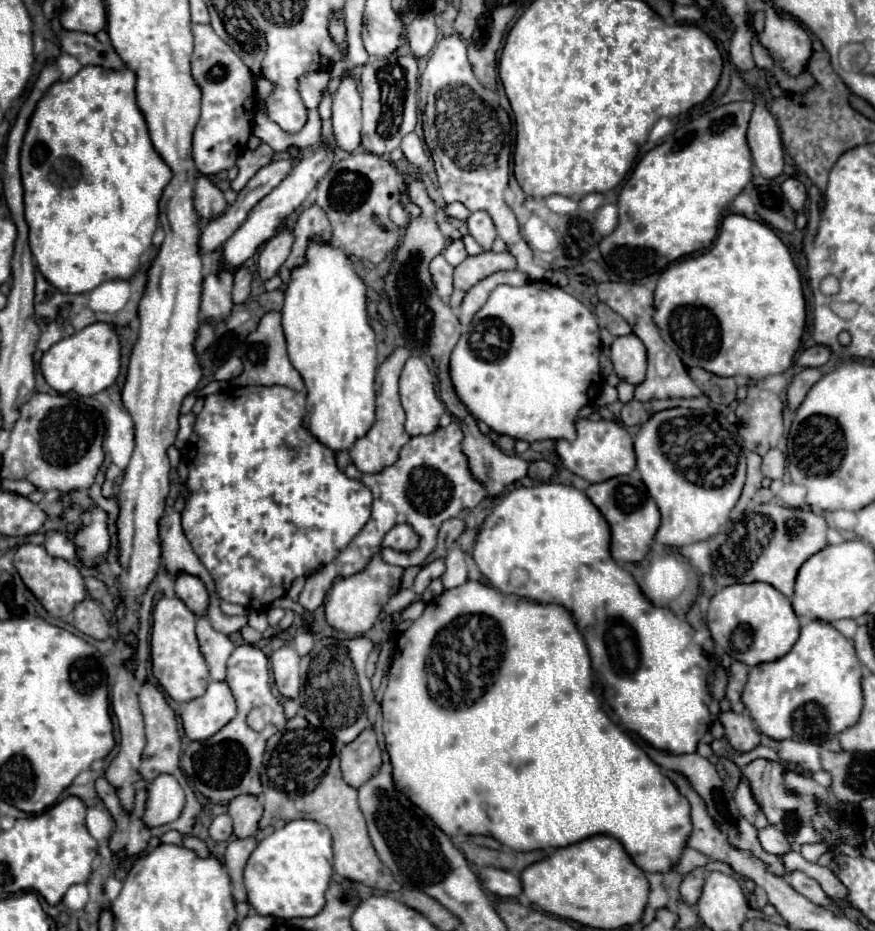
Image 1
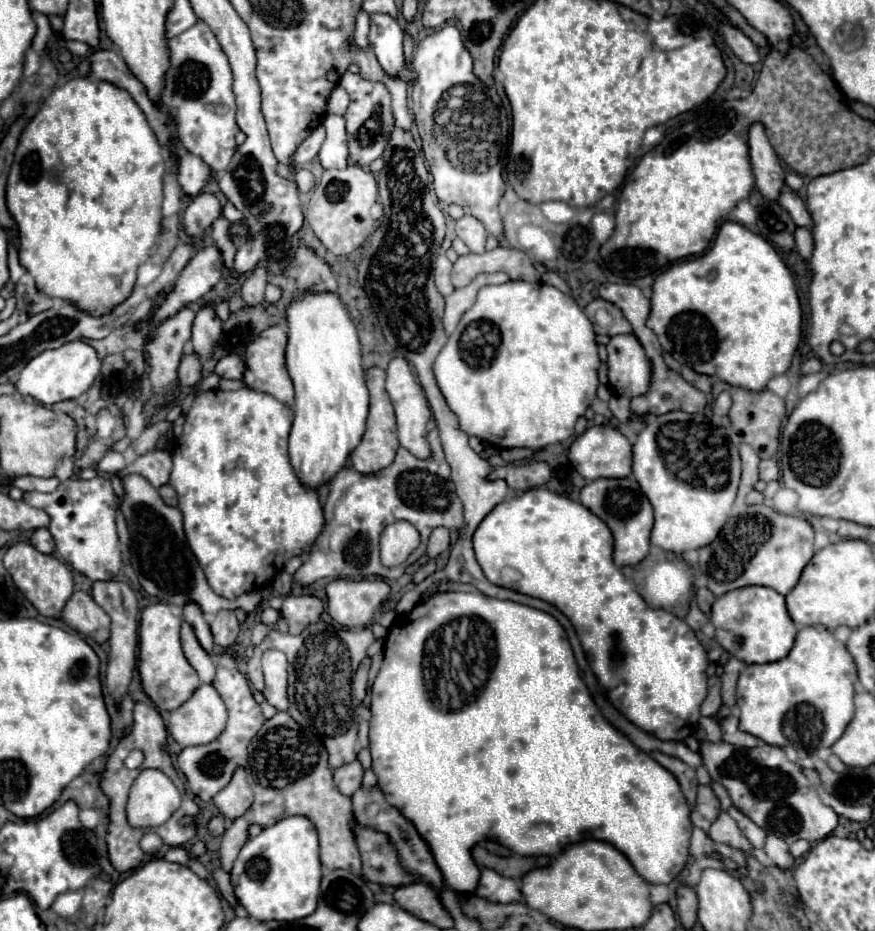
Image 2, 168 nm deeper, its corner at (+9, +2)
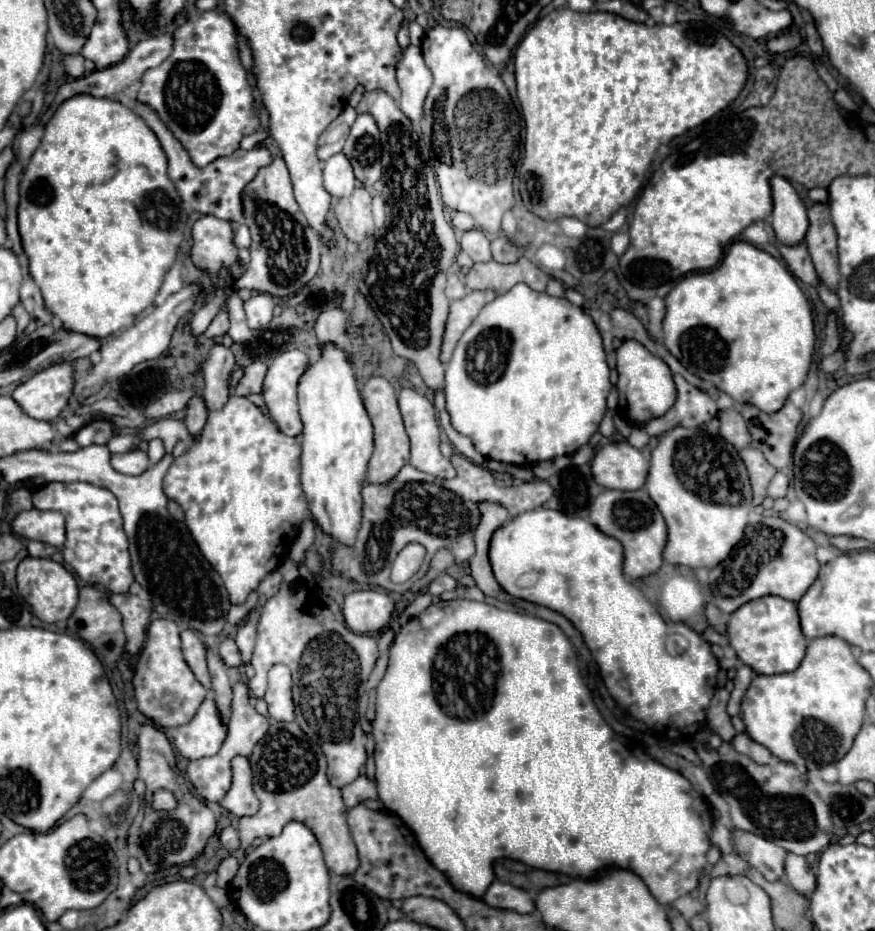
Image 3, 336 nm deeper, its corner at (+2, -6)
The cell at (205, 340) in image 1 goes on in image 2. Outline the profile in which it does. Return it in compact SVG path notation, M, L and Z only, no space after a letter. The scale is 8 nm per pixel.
M195 352L183 356L179 366L179 380L181 380L181 386L187 386L187 388L195 386L201 380L201 358Z

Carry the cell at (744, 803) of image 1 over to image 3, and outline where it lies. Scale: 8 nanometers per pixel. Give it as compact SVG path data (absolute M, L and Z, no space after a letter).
M736 830L734 832L734 850L740 858L744 858L752 868L756 868L768 882L776 882L784 878L784 860L786 850L776 846L774 842L760 838L750 832Z

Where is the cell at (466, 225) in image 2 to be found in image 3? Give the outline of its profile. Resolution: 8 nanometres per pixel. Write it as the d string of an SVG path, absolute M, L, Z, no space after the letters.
M468 230L460 240L462 252L466 252L474 262L490 262L490 240L482 230Z

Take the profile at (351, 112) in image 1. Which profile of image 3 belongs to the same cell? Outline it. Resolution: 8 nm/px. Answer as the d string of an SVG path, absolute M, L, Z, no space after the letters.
M342 152L324 162L324 188L332 198L350 196L350 192L354 192L356 188L354 172Z

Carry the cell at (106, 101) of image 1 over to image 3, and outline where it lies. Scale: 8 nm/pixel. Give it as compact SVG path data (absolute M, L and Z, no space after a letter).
M90 94L72 96L70 100L60 104L60 108L54 112L50 122L46 124L42 142L36 148L36 152L32 154L30 164L26 166L24 176L20 180L18 228L20 228L24 252L28 256L30 276L34 278L36 286L40 288L46 308L62 322L64 328L70 328L70 332L86 332L86 336L98 336L98 340L110 338L112 334L120 332L122 328L132 326L136 316L154 302L154 298L164 282L164 274L172 268L172 264L176 260L178 248L184 240L184 226L186 226L186 214L182 210L182 200L180 200L172 180L168 178L166 170L168 170L168 160L166 160L166 154L164 154L162 146L158 144L158 138L154 136L154 132L150 132L150 128L146 128L146 122L138 114L134 114L130 108L126 108L124 104L120 104L116 100L94 98Z

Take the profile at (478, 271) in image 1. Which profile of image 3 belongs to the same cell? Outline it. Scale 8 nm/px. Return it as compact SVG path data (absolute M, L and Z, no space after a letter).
M520 258L518 264L498 264L498 262L486 262L486 264L474 264L466 276L466 286L470 290L494 290L496 294L508 292L514 284L524 282L530 288L544 292L550 276L544 274L540 268L536 268L530 260Z

